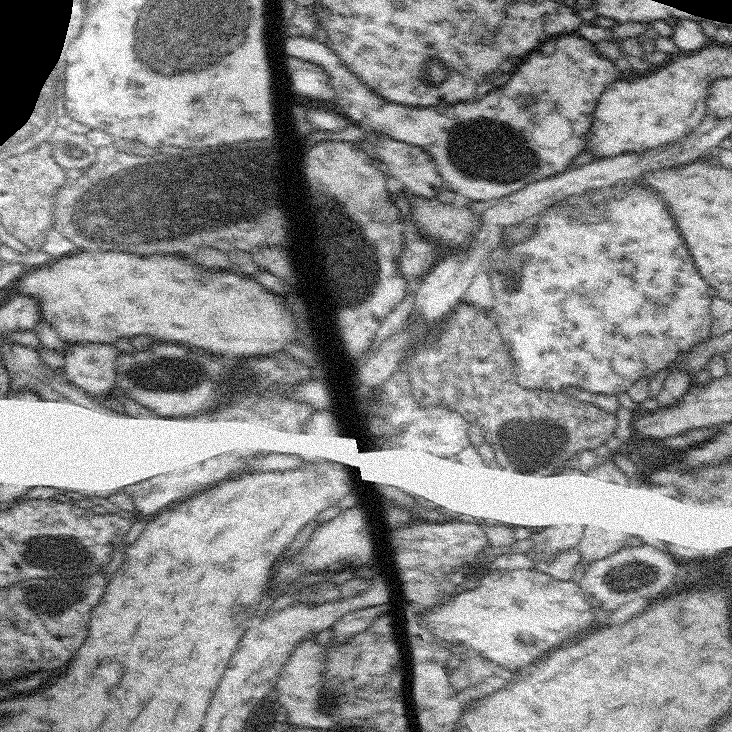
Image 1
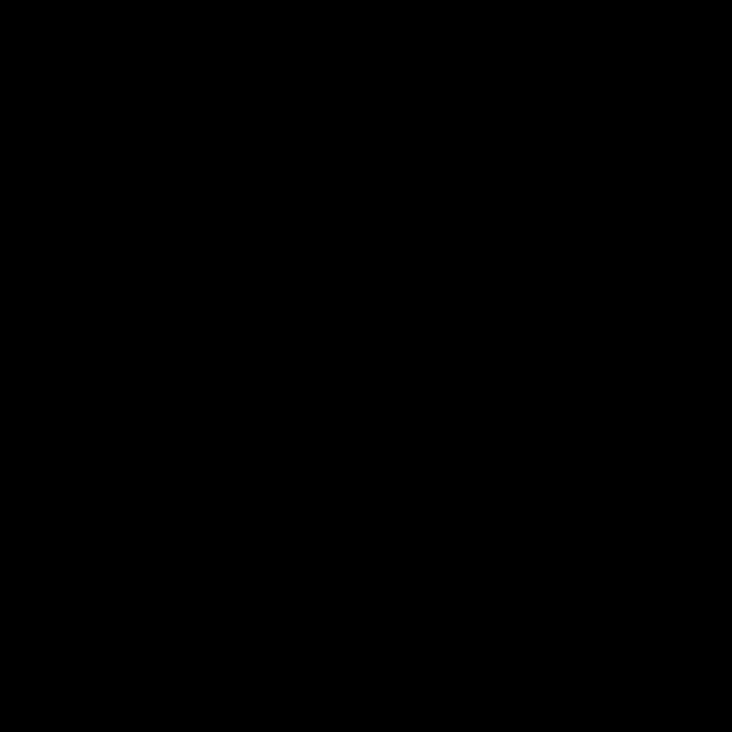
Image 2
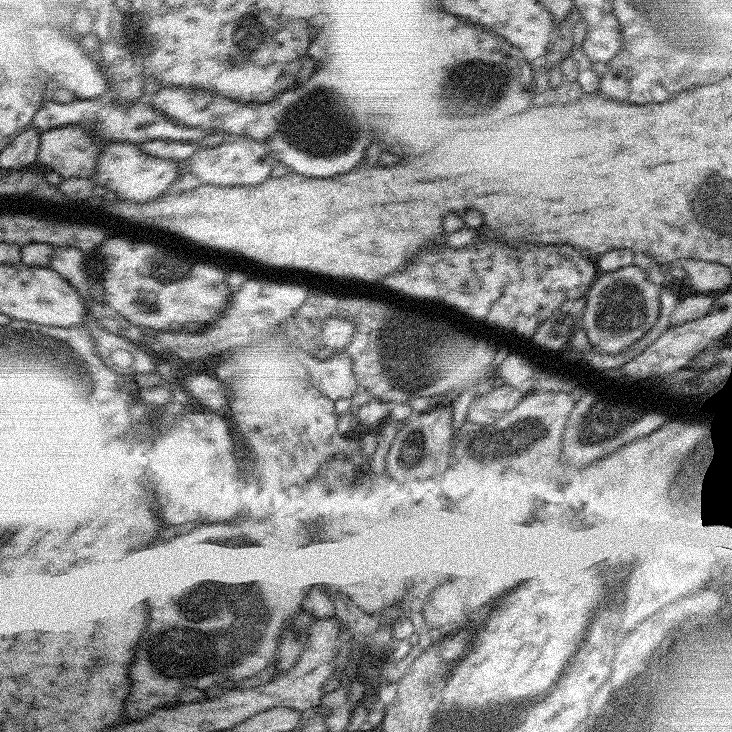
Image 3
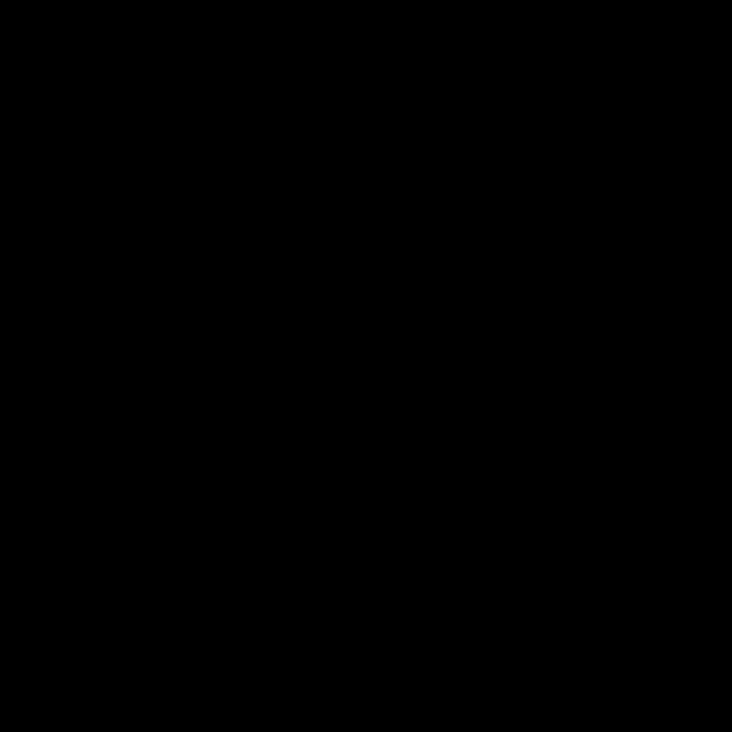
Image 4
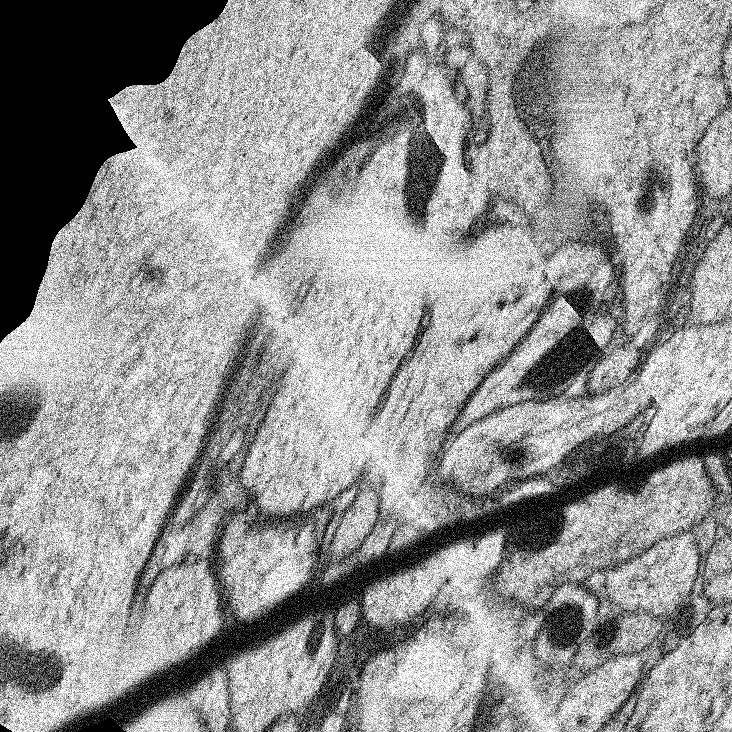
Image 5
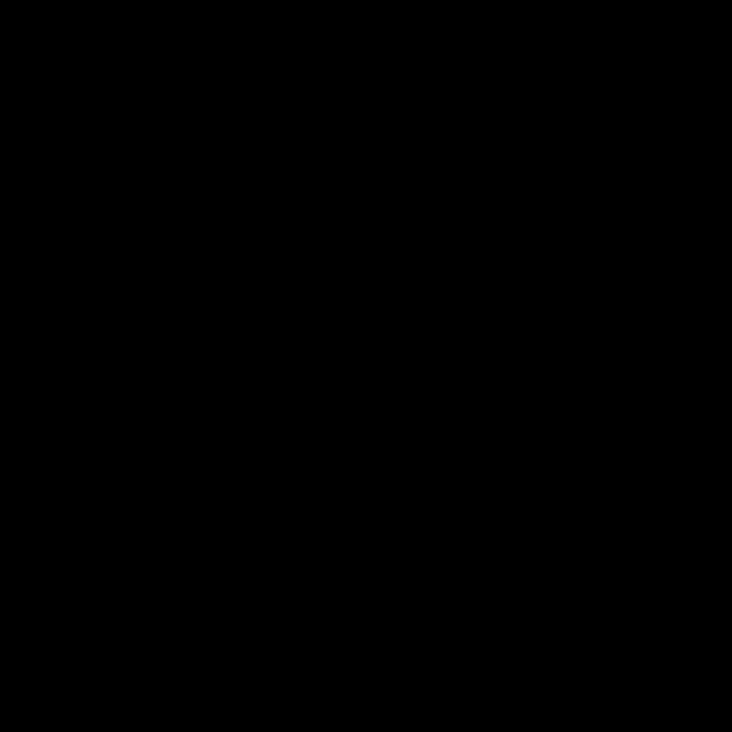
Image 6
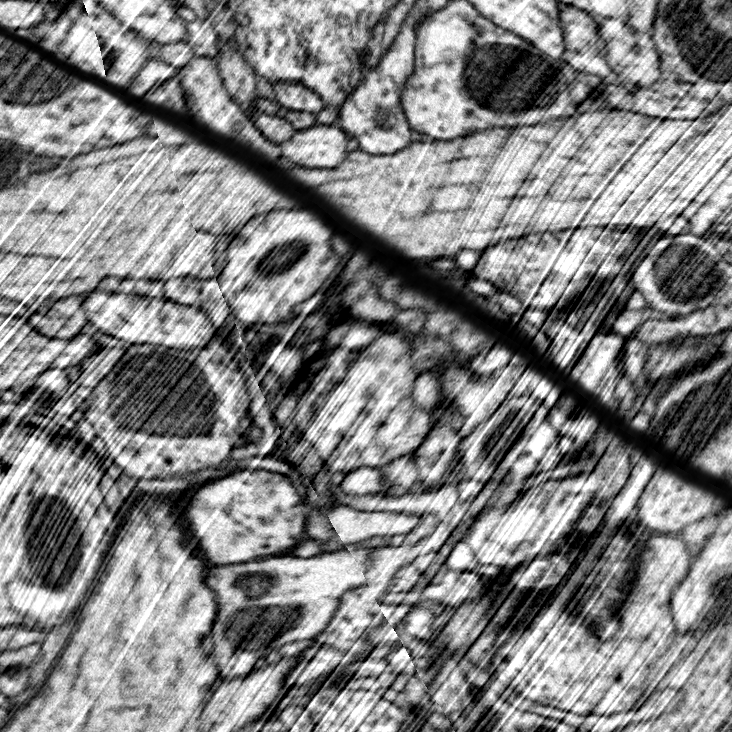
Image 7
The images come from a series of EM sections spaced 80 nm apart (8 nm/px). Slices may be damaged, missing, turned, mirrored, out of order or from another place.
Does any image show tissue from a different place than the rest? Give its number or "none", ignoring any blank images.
5

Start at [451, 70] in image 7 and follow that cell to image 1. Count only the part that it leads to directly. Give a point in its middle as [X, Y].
[636, 115]

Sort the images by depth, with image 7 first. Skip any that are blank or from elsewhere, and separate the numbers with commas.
7, 3, 1

